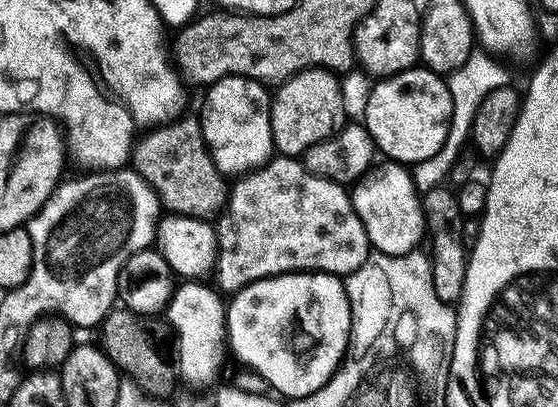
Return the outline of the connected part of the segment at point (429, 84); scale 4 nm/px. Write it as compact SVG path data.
M416 65L408 71L399 71L396 75L380 78L379 83L367 95L367 108L361 116L371 139L380 152L387 154L388 160L400 165L414 165L433 157L443 148L447 140L447 132L452 126L451 110L457 107L447 88L446 78L426 66Z

